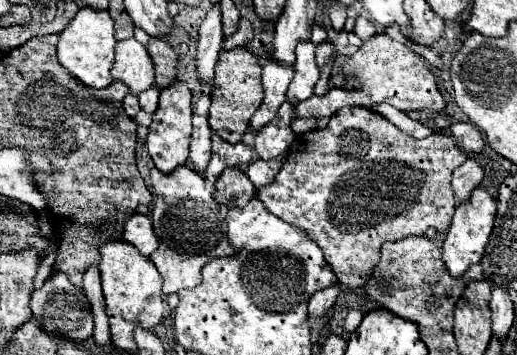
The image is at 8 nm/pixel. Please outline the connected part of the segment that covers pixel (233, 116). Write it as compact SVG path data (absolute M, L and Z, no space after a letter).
M246 47L220 51L220 59L216 63L216 75L212 81L212 105L208 123L212 131L224 137L228 143L238 143L242 139L242 135L248 131L250 117L262 103L260 71L262 69L258 59Z

